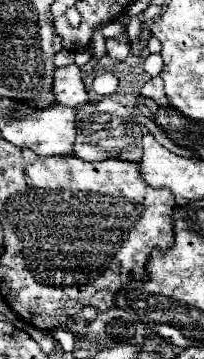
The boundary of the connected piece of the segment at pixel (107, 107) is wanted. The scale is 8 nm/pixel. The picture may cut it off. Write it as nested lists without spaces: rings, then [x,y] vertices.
[[[105,98],[95,104],[83,104],[77,112],[77,140],[73,146],[73,154],[81,160],[87,162],[99,162],[107,158],[117,158],[117,160],[127,160],[127,162],[137,162],[141,158],[141,138],[143,138],[143,128],[139,120],[119,102]]]

